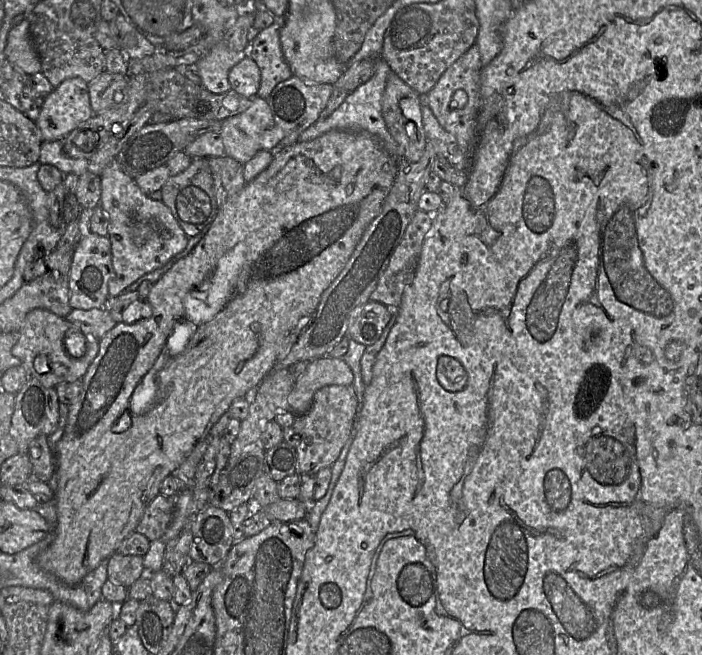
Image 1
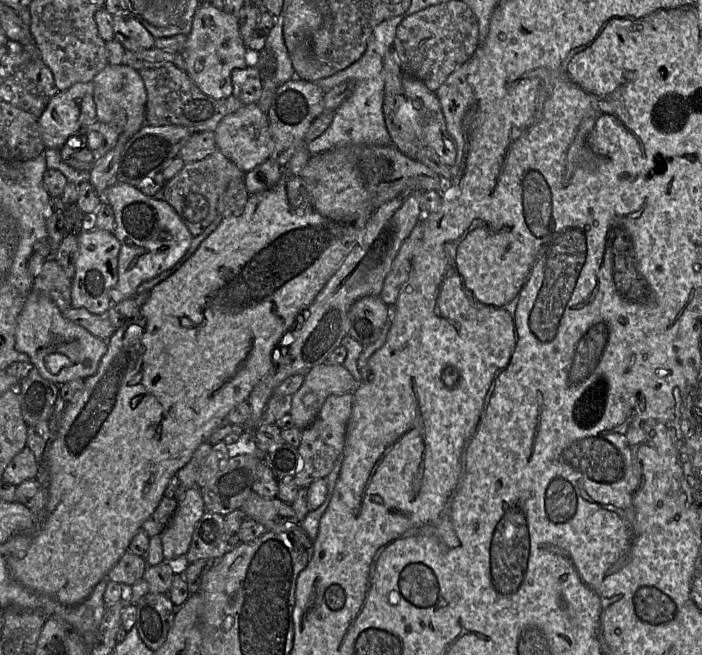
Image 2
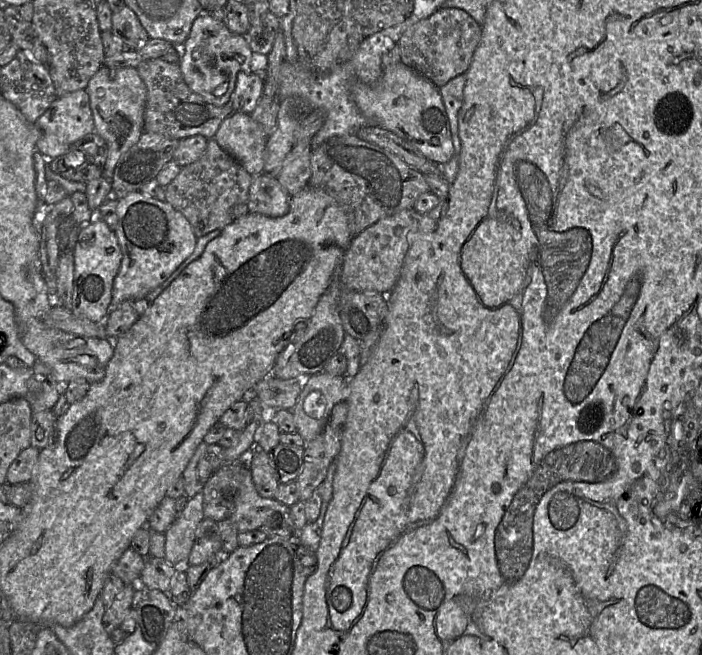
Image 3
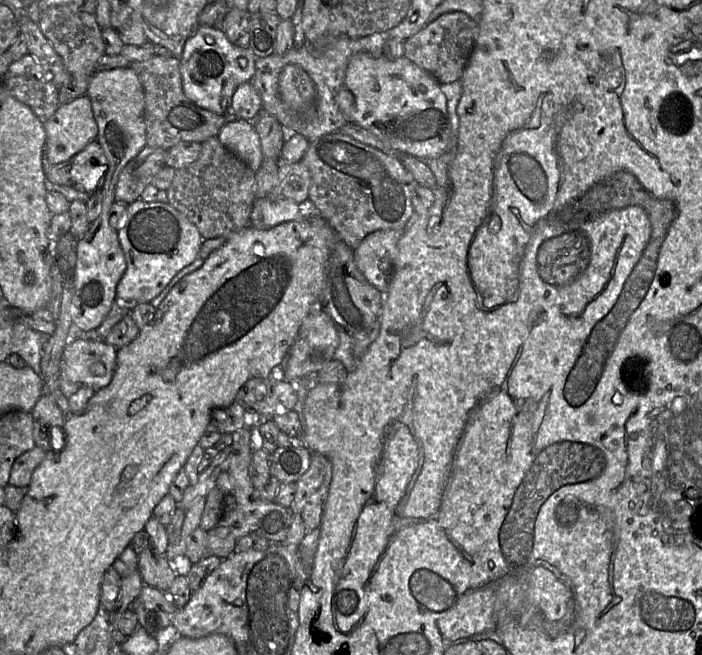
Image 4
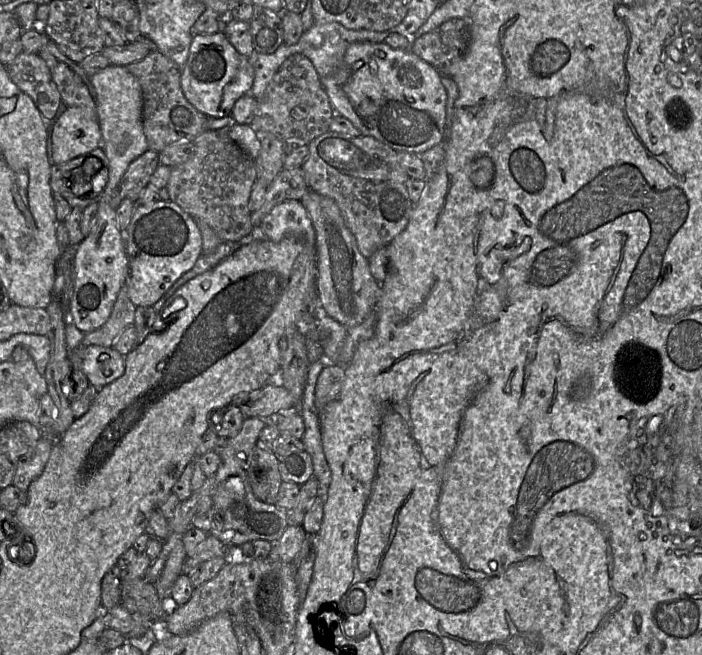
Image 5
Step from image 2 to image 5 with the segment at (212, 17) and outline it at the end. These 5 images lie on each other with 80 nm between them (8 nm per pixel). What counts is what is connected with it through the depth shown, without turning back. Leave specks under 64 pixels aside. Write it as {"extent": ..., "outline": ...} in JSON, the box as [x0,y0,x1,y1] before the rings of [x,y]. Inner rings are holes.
{"extent":[181,33,254,118],"outline":[[[225,33],[195,34],[192,37],[187,61],[181,70],[181,87],[186,99],[209,118],[229,116],[235,102],[251,93],[254,67],[250,58],[241,55]]]}

